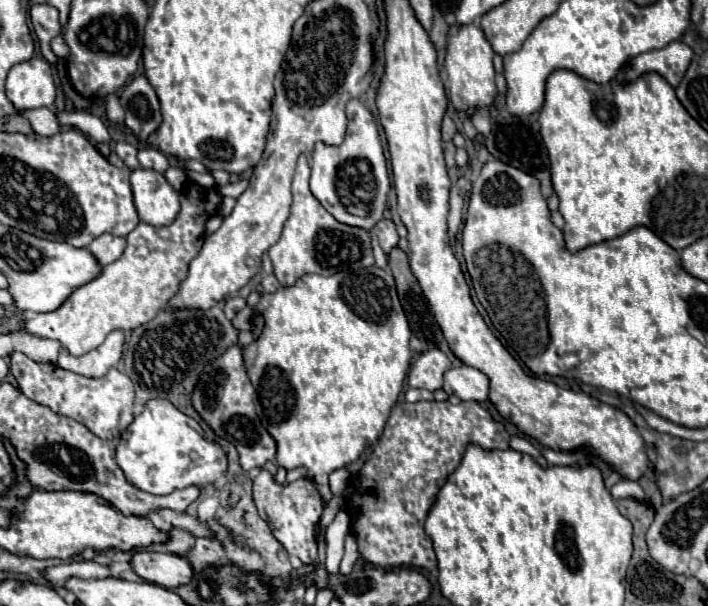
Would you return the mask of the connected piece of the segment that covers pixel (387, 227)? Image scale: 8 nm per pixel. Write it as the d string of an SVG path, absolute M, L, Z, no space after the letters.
M382 218L374 228L372 228L372 234L378 236L378 242L382 246L384 252L390 252L396 244L398 244L398 234L396 234L396 228L394 228L394 222L390 218Z

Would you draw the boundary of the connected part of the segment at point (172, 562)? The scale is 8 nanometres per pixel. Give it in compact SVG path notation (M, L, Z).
M136 552L132 558L132 568L146 582L154 582L164 588L178 588L190 584L194 580L192 564L176 554L160 554L160 552Z

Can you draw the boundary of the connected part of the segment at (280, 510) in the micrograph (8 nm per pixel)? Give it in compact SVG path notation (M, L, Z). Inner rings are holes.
M262 468L254 480L254 502L260 516L262 512L266 514L266 520L272 526L272 534L278 538L278 542L282 542L288 554L298 556L304 564L314 562L317 556L316 524L320 522L324 509L324 501L316 484L310 478L298 478L292 484L278 484L274 476Z

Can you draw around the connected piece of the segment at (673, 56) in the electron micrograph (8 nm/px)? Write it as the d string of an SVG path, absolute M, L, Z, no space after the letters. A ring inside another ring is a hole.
M670 42L660 50L650 50L638 54L630 60L628 68L624 70L624 80L634 80L646 72L658 72L668 80L670 86L678 86L686 74L686 68L692 60L692 48L684 42Z

